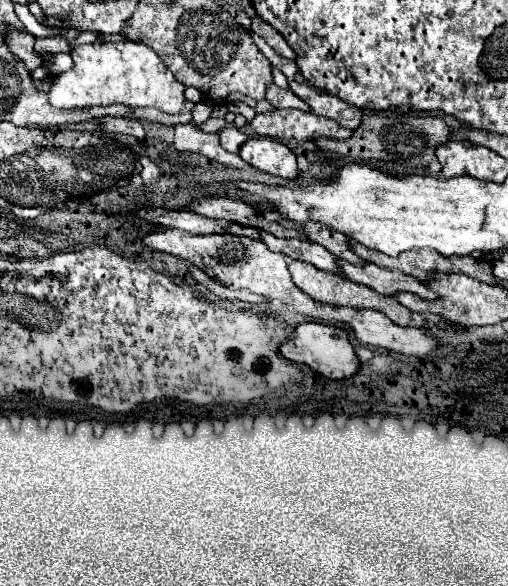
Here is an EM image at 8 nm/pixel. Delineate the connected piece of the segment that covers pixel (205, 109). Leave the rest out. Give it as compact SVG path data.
M201 102L201 104L193 110L193 122L197 122L197 124L205 122L205 120L211 116L211 110L213 110L213 106L209 106L207 102Z

